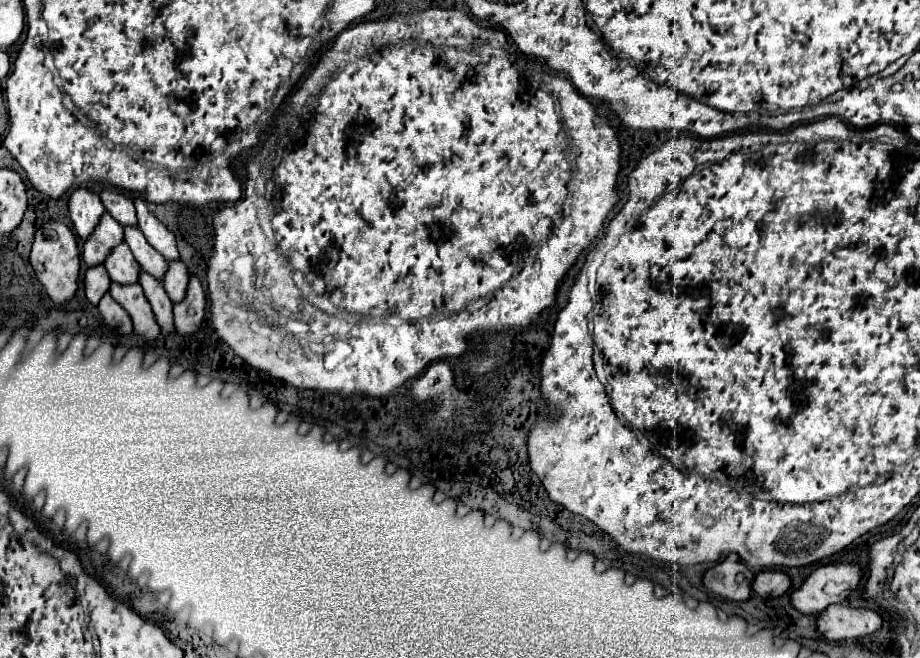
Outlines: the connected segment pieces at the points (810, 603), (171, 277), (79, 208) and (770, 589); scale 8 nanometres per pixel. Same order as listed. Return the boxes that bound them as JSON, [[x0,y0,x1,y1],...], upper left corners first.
[[792,563,862,615],[164,261,190,303],[70,189,104,241],[752,571,792,597]]

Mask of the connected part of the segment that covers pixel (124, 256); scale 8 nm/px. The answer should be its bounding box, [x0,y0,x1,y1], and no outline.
[104,243,140,285]

